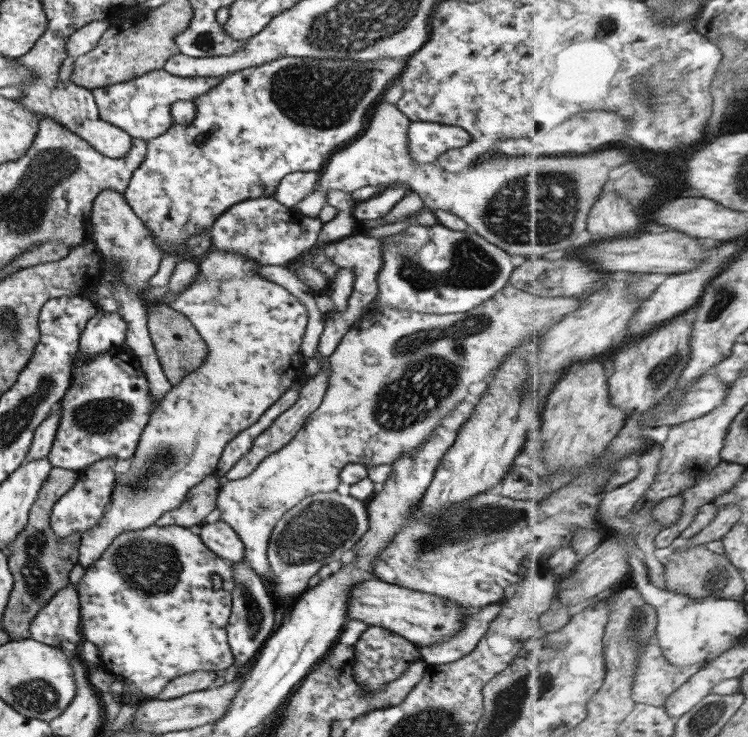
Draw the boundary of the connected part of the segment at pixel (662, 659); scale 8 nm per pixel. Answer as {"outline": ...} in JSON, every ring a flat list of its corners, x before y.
{"outline":[[659,637,649,640,643,648,633,686,633,697,638,703,665,707,671,696,684,687,702,665,681,667,665,655]]}

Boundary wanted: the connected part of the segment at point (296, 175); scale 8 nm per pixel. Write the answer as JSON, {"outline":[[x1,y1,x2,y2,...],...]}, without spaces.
{"outline":[[319,171,291,172,286,175,275,190,273,197,288,208,304,200,317,186]]}

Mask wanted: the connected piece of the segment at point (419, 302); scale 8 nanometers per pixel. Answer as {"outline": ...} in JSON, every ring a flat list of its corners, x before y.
{"outline":[[440,223,432,227,410,225,398,234,382,236,380,239,383,240,383,265,377,278,379,291,374,300,380,307,441,315,468,312,510,284,509,277,517,265,514,256,490,244,478,233,452,230]]}

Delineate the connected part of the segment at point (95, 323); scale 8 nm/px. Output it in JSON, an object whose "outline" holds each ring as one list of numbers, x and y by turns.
{"outline":[[98,307,97,313,88,321,79,339,80,360,86,364,110,347,125,343,126,321,118,313,109,313]]}

